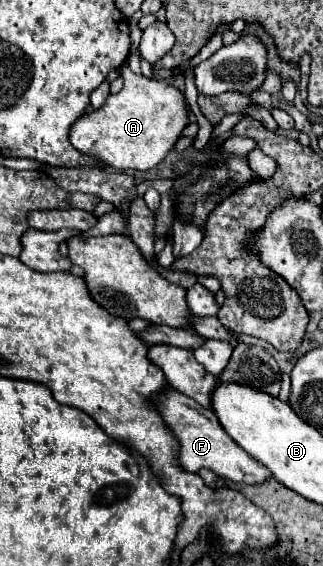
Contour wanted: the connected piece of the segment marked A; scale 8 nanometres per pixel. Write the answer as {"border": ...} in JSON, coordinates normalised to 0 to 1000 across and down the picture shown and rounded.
{"border":[[[381,118],[375,133],[387,140],[381,157],[362,168],[337,168],[307,193],[263,196],[232,214],[232,221],[220,221],[214,249],[238,267],[282,274],[282,277],[300,277],[300,284],[313,284],[337,295],[356,295],[368,302],[387,302],[387,299],[461,302],[486,288],[505,284],[505,277],[523,270],[523,263],[560,242],[560,231],[579,224],[579,182],[573,182],[573,171],[554,157],[542,157],[505,143],[418,133],[418,129],[406,129],[399,118]]]}

